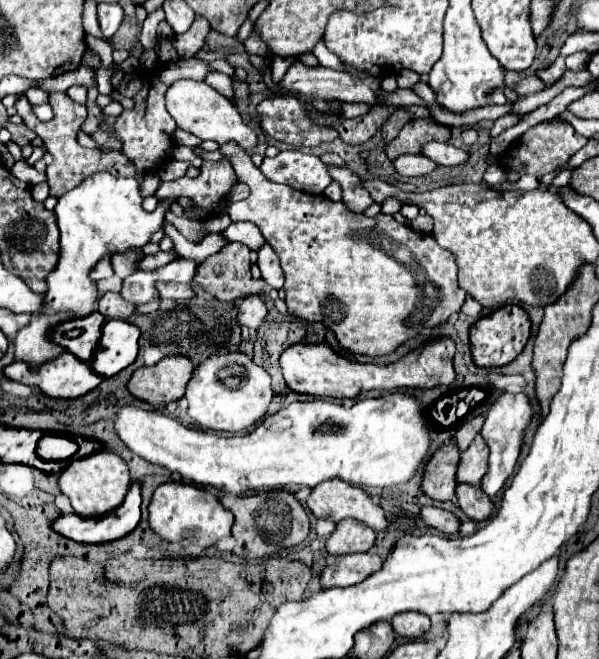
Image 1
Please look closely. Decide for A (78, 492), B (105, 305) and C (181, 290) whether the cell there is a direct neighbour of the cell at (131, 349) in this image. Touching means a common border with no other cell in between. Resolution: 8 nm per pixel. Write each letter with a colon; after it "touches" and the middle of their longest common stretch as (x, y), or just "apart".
A: apart
B: touches (117, 319)
C: apart

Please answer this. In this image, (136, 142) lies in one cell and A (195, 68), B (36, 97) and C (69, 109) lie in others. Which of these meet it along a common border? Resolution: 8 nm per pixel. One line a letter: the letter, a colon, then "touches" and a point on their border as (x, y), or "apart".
A: touches (158, 78)
B: apart
C: touches (132, 161)

